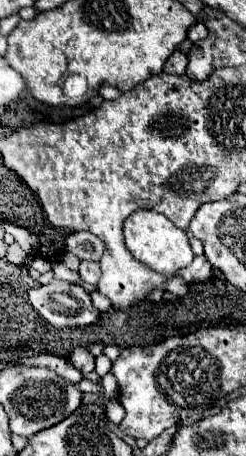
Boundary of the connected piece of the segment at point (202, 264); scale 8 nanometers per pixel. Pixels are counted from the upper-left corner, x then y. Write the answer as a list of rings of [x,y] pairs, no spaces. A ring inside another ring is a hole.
[[[204,255],[195,256],[193,264],[181,270],[181,278],[187,282],[203,282],[211,276],[211,264]]]

